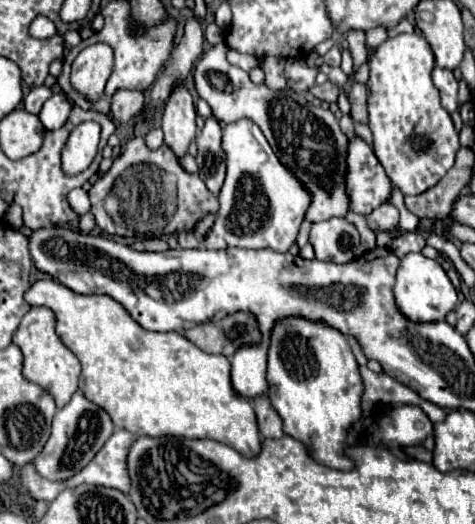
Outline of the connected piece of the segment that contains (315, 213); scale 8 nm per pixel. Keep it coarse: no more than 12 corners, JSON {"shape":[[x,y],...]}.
{"shape":[[215,45],[195,89],[219,123],[255,121],[311,191],[305,219],[345,217],[347,135],[303,93],[271,91]]}

